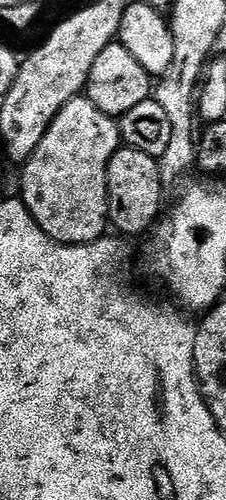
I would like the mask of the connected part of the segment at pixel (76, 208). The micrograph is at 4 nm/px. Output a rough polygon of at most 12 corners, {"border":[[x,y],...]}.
{"border":[[88,95],[51,122],[19,198],[56,244],[109,223],[114,117]]}

